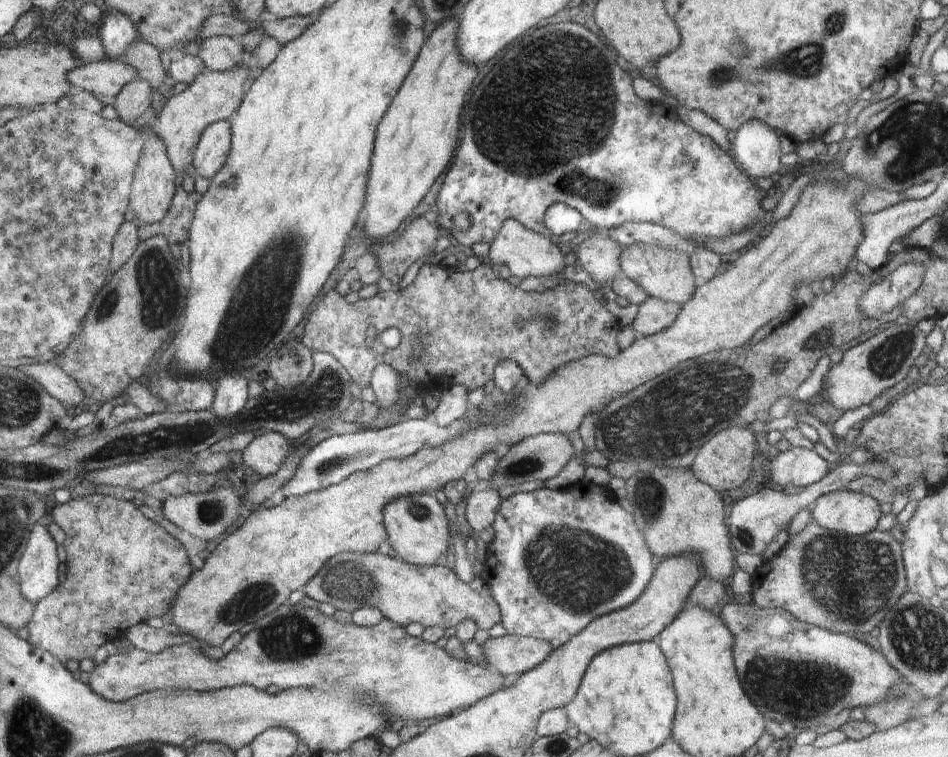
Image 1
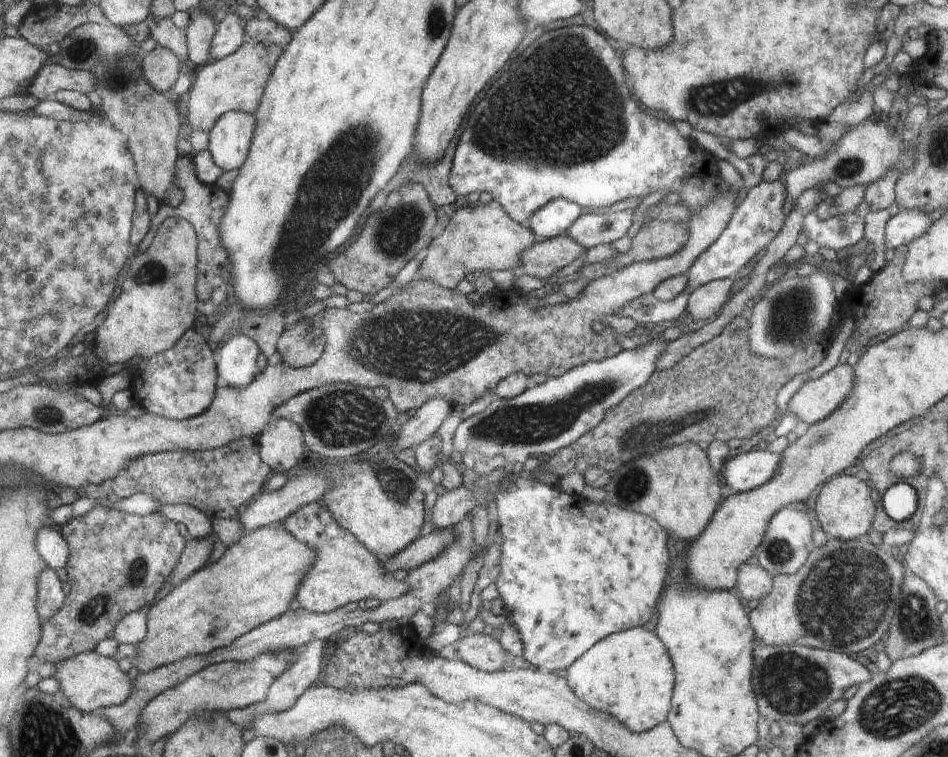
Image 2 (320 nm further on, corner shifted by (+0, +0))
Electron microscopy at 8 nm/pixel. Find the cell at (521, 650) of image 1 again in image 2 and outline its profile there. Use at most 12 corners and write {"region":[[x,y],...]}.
{"region":[[464,633],[456,657],[481,671],[504,668],[505,650],[484,633]]}

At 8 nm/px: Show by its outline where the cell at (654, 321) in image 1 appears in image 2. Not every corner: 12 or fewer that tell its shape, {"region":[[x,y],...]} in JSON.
{"region":[[733,279],[699,286],[687,298],[694,326],[727,302]]}

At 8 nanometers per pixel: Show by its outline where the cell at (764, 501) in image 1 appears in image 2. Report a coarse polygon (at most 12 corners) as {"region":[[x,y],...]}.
{"region":[[805,512],[770,519],[752,561],[771,576],[796,574],[815,549]]}

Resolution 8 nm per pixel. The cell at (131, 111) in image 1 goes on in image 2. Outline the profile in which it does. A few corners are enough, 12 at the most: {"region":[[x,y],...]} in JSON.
{"region":[[157,45],[142,55],[145,79],[163,94],[180,74],[177,56]]}

